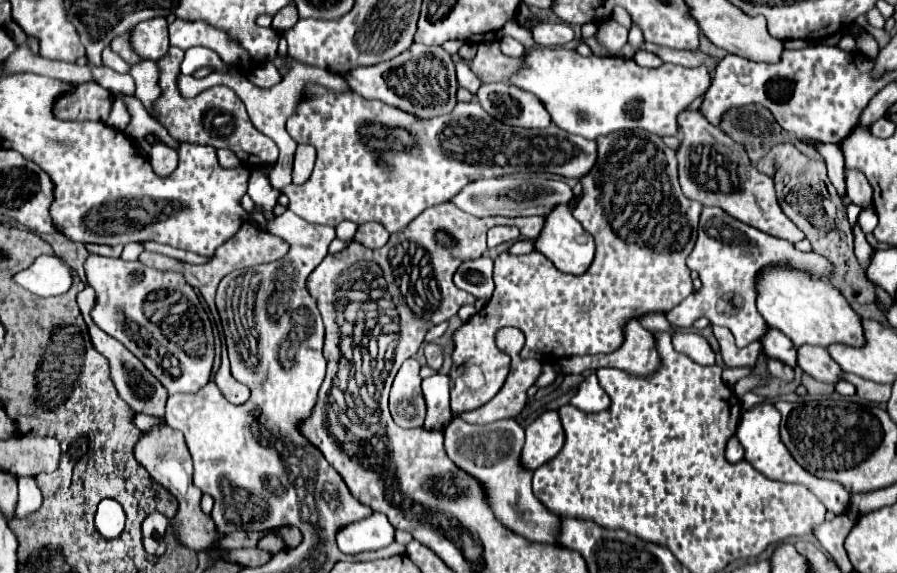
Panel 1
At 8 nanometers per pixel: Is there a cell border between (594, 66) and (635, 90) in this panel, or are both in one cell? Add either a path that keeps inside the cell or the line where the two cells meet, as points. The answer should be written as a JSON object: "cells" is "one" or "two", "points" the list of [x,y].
{"cells":"one","points":[[629,90]]}

